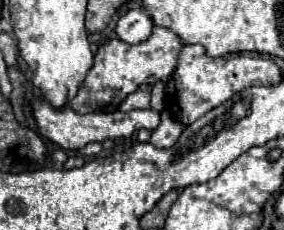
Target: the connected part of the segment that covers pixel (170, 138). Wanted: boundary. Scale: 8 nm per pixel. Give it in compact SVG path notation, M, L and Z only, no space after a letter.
M162 111L162 121L160 125L152 131L152 137L150 137L150 143L156 145L156 147L172 147L178 137L184 133L184 125L180 121L176 121L168 111Z

